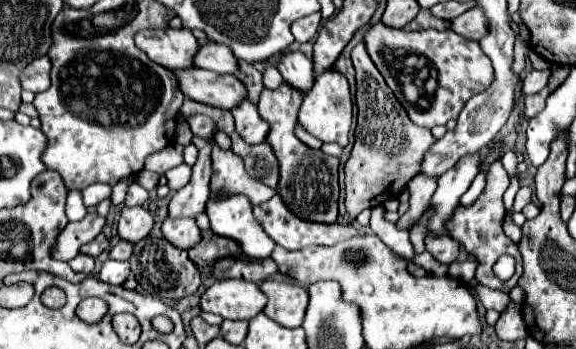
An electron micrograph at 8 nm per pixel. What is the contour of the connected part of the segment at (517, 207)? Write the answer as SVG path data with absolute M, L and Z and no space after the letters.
M523 186L517 192L514 200L513 207L506 216L513 216L515 212L521 212L522 209L531 202L532 189L530 187Z

